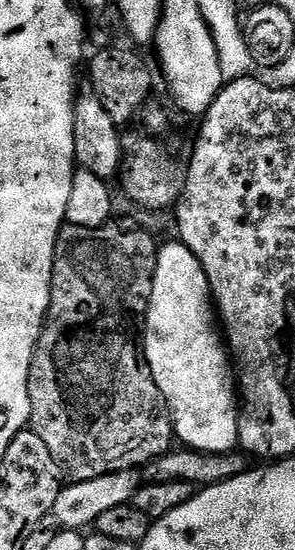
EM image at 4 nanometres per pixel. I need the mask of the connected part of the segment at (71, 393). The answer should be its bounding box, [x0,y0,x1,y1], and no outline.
[29,225,175,481]

